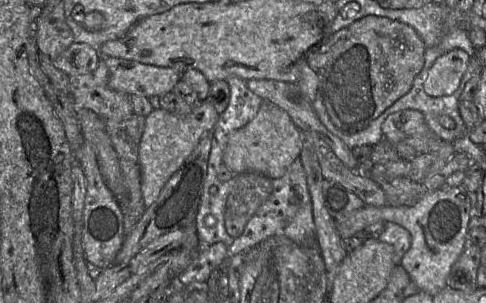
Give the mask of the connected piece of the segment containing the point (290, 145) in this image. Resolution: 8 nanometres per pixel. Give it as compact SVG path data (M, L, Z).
M263 100L257 115L244 127L235 130L223 153L223 164L235 174L254 172L271 179L284 176L292 163L300 157L303 134L289 114L268 100Z

